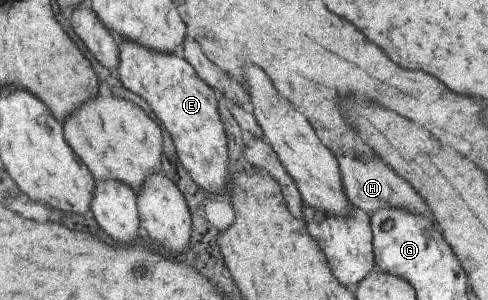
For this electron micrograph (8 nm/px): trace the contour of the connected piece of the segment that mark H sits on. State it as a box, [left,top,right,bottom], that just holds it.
[335,153,431,216]

